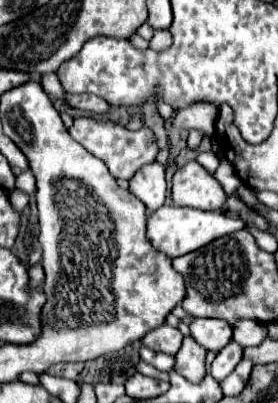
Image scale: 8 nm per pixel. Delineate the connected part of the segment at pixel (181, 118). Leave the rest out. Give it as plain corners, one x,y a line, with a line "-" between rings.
196,102
192,106
186,106
182,110
176,112
172,126
176,128
198,128
202,132
206,132
206,136
214,136
216,134
216,118
218,118
218,108
216,106
208,106
208,102

